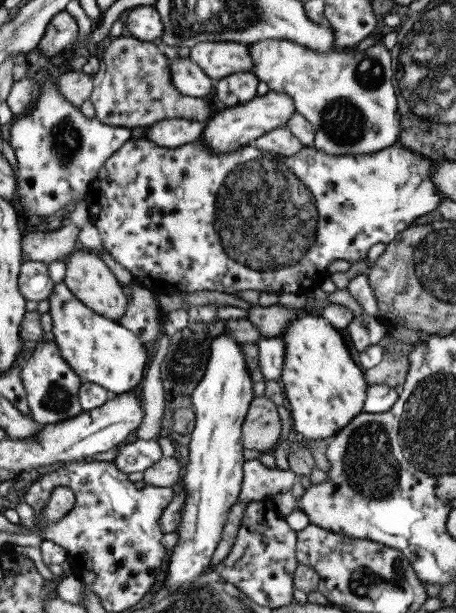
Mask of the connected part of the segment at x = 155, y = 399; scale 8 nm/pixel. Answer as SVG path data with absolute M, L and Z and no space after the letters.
M161 324L162 338L159 350L147 367L142 388L144 400L144 425L137 432L138 439L153 440L158 437L165 409L165 389L163 387L160 366L169 351L170 337L166 334L164 324Z

